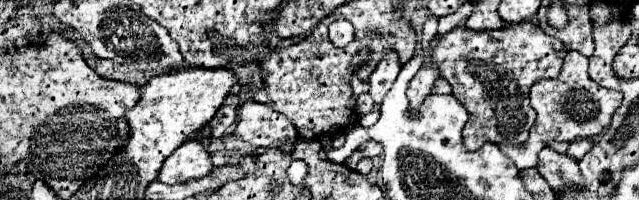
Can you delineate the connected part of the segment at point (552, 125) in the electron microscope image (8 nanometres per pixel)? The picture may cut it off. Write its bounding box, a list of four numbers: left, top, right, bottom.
[499,51,621,169]

